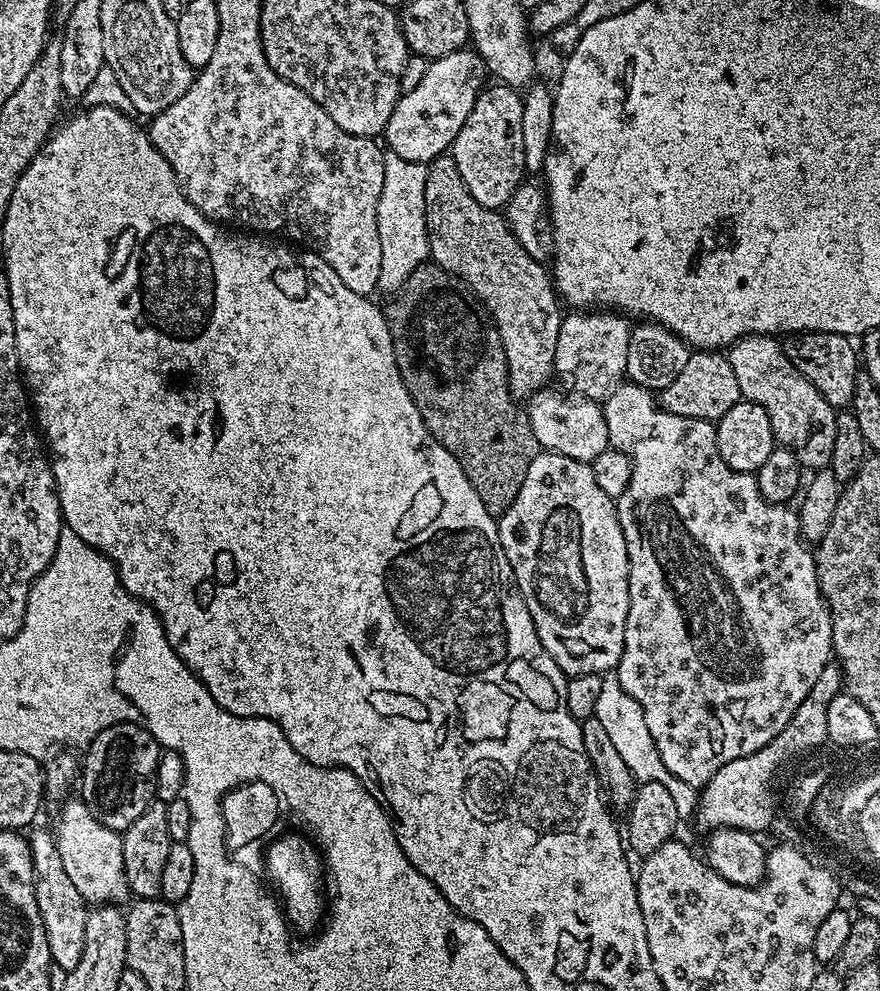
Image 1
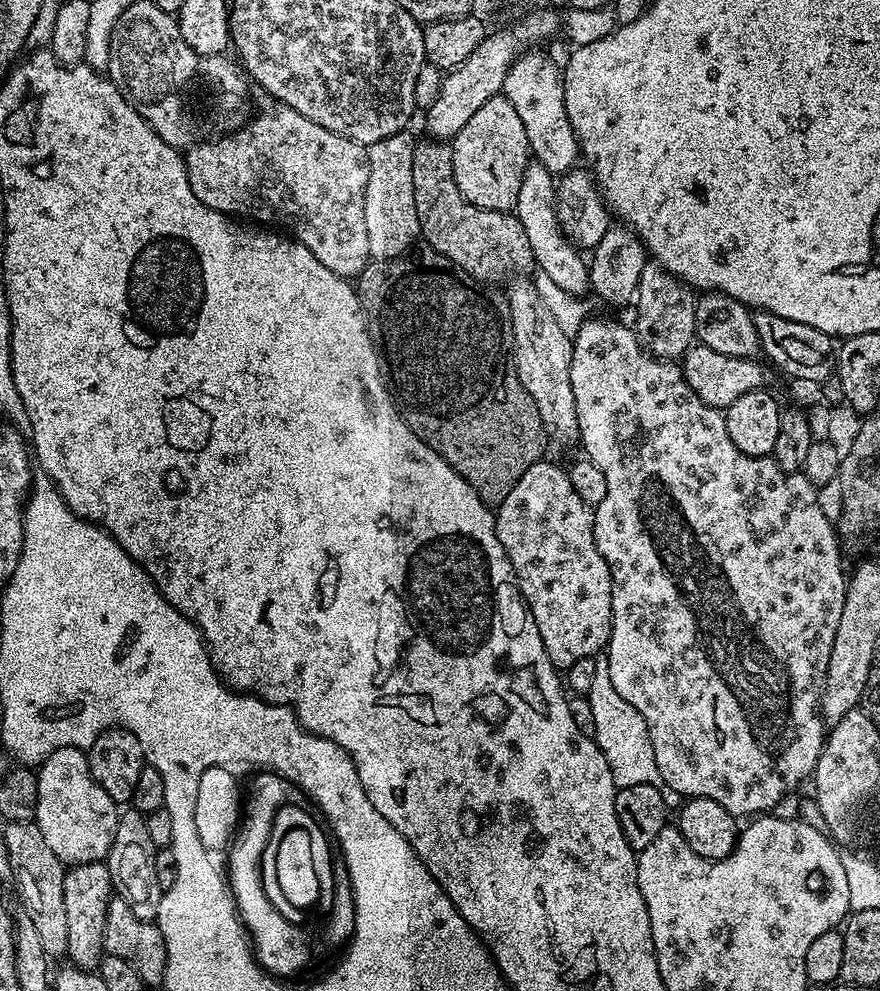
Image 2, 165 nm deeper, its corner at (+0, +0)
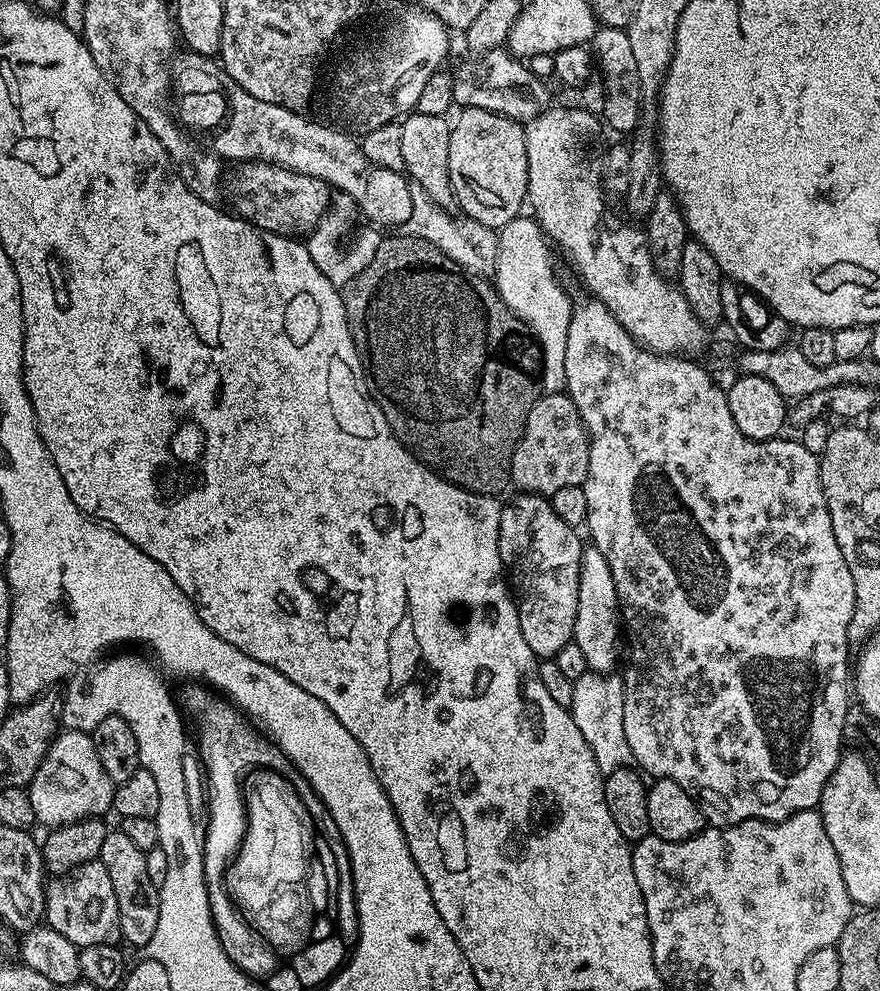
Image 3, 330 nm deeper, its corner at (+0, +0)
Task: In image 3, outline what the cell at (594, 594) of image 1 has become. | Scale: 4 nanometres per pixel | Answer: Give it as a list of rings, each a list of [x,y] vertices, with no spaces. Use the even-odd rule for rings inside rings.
[[[516,494],[500,509],[500,557],[518,597],[526,646],[537,658],[554,658],[562,646],[573,643],[580,559],[585,549],[580,534],[554,514],[551,499],[542,495]]]

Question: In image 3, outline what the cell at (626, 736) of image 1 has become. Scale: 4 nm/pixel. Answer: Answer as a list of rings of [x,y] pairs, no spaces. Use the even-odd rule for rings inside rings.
[[[586,671],[573,686],[572,720],[582,730],[601,772],[607,774],[633,763],[624,725],[624,681],[619,675]]]

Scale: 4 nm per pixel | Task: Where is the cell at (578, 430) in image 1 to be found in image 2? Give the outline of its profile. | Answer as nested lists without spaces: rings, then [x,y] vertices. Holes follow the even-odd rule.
[[[513,277],[508,288],[506,311],[512,328],[512,361],[523,388],[531,396],[542,418],[545,433],[562,444],[575,445],[579,441],[577,410],[570,384],[570,364],[573,360],[572,339],[559,329],[533,279]]]

